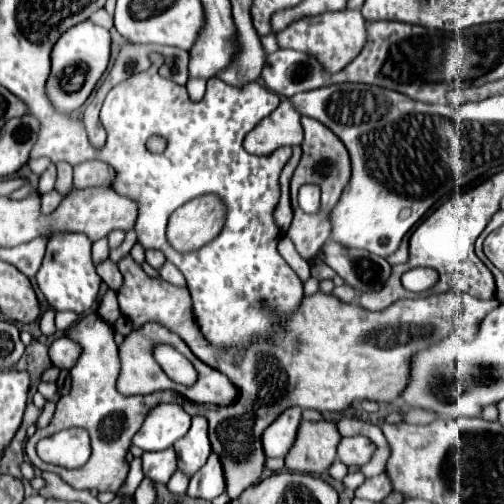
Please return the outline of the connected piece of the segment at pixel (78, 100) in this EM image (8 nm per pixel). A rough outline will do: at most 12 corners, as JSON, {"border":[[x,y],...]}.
{"border":[[70,27],[52,49],[52,105],[84,105],[110,61],[110,31]]}

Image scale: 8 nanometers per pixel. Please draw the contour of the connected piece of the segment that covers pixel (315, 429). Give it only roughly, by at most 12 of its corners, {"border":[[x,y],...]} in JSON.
{"border":[[302,421],[286,469],[322,475],[342,435],[332,421]]}

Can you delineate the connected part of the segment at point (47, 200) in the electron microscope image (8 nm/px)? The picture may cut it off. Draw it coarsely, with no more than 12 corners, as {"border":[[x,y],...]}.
{"border":[[56,191],[42,195],[42,215],[50,215],[62,201]]}

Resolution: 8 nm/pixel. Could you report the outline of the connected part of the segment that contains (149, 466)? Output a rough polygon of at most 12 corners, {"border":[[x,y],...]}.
{"border":[[174,449],[144,453],[144,477],[168,483],[176,471]]}

